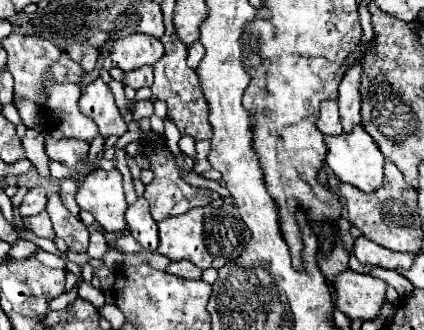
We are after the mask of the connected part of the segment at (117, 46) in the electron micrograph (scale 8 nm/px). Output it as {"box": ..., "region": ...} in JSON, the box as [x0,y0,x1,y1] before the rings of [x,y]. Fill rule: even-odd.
{"box":[109,34,163,72],"region":[[[133,34],[115,40],[109,58],[115,68],[129,72],[141,66],[153,66],[161,56],[163,56],[161,40],[147,34]]]}

